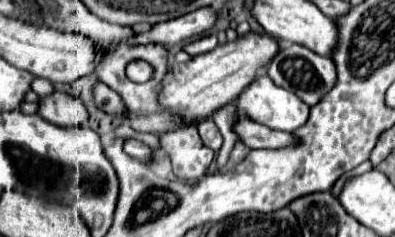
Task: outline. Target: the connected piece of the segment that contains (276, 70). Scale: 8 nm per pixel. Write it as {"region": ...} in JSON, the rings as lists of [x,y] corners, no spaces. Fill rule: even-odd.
{"region":[[[289,46],[289,48],[279,50],[279,52],[275,54],[275,58],[271,60],[267,74],[269,74],[269,78],[271,78],[277,86],[281,86],[281,88],[297,94],[297,96],[299,96],[303,102],[307,102],[309,106],[319,104],[321,98],[323,98],[327,92],[331,92],[331,88],[333,88],[335,82],[337,82],[337,72],[335,72],[333,60],[329,60],[329,58],[319,58],[319,54],[311,54],[311,50],[307,50],[305,46]]]}

